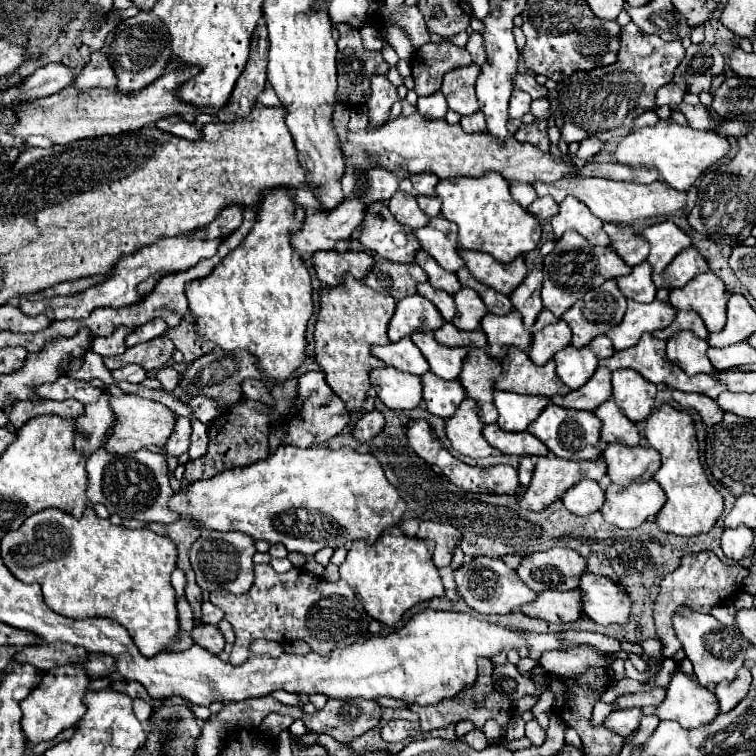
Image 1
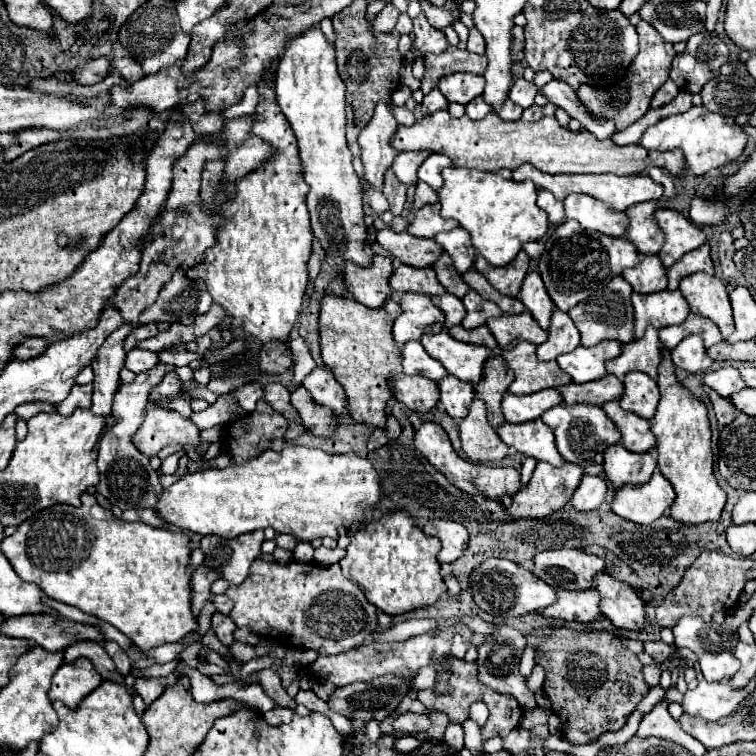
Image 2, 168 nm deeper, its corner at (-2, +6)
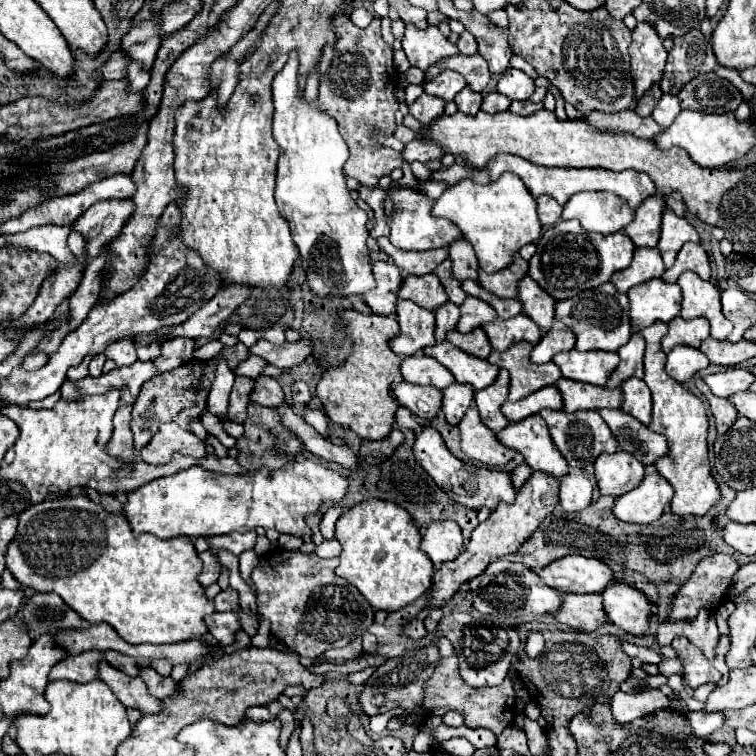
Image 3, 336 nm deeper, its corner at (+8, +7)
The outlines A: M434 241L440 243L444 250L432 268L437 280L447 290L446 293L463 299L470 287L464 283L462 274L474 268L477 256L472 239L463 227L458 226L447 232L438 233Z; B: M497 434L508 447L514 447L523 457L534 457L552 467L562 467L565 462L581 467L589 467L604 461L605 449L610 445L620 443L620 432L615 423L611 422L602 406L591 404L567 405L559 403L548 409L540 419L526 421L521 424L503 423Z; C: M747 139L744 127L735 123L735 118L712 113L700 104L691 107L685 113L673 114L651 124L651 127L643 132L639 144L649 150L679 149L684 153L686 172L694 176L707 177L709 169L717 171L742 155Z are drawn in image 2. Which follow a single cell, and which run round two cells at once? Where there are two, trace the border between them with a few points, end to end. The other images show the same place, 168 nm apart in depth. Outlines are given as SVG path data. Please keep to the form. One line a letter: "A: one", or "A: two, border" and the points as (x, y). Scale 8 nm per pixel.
A: two, border (444, 252), (451, 257), (454, 268), (462, 273)
B: two, border (540, 417), (552, 430), (556, 448), (565, 461)
C: one

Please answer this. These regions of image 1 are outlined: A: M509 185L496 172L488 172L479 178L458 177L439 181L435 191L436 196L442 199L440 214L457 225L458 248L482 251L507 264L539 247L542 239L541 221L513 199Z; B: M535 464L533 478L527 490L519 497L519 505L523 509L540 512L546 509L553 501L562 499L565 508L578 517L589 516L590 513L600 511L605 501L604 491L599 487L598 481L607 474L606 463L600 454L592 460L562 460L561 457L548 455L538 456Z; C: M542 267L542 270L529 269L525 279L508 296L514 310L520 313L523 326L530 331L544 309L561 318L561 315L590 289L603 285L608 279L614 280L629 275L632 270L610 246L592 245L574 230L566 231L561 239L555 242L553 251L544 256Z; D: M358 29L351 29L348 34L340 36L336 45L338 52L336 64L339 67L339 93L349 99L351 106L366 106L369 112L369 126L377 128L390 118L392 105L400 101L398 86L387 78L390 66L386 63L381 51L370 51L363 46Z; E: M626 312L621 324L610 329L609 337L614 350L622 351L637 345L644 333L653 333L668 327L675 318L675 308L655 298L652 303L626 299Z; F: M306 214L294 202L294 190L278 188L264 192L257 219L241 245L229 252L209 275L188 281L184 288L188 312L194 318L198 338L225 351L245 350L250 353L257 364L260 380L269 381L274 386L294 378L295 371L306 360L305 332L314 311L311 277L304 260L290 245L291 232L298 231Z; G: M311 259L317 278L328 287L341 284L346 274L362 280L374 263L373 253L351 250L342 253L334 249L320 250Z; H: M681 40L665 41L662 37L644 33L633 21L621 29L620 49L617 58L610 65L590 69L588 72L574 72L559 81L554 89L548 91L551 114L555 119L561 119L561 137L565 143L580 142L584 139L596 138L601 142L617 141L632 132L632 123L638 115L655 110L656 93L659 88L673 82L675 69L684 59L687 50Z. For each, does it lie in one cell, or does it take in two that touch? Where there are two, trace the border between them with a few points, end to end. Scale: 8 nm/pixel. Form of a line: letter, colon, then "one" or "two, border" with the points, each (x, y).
A: one
B: two, border (597, 482), (585, 477), (580, 478), (562, 498)
C: two, border (542, 270), (543, 279), (540, 298), (541, 305), (544, 308)
D: two, border (385, 74), (375, 73), (370, 78), (366, 105)
E: one
F: one
G: one
H: one

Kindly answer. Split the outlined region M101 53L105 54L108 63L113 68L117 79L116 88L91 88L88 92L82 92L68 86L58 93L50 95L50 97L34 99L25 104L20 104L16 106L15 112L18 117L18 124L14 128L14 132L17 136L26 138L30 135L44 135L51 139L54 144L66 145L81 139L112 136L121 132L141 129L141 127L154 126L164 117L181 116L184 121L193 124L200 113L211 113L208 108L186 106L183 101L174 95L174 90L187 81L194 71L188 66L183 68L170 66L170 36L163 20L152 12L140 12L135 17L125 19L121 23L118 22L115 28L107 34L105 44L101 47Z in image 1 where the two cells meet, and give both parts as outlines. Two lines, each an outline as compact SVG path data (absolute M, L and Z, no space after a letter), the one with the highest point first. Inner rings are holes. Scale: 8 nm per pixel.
M140 12L116 24L107 34L101 53L105 54L116 75L116 89L122 93L134 93L153 84L170 67L170 36L162 19L152 12Z
M170 66L153 84L134 93L122 93L116 88L91 88L88 92L82 92L68 86L50 97L34 99L16 106L18 124L14 132L22 138L44 135L54 144L66 145L81 139L112 136L154 126L164 117L181 116L184 121L193 124L197 115L202 112L211 113L211 110L186 106L174 95L174 90L193 73L193 69L188 66Z

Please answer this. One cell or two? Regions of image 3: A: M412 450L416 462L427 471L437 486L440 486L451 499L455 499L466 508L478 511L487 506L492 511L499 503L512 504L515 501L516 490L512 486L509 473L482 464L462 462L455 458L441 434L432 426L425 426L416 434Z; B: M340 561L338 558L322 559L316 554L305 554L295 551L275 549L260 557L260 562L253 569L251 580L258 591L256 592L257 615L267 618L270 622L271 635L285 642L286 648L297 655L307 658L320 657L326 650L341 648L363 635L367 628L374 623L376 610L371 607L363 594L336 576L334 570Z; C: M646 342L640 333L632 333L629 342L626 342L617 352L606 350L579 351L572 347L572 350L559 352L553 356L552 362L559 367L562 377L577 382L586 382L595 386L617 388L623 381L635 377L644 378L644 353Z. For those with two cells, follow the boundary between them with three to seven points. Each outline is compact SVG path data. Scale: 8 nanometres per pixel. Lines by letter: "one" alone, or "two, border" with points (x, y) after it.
A: one
B: one
C: two, border (617, 352), (619, 360), (606, 379), (606, 386)

